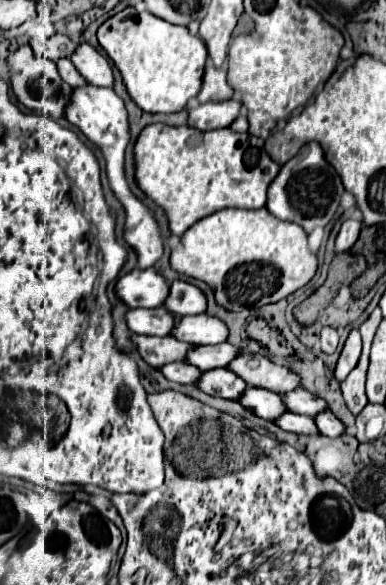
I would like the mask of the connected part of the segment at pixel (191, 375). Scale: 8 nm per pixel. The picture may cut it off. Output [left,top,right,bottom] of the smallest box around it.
[160,362,202,384]

